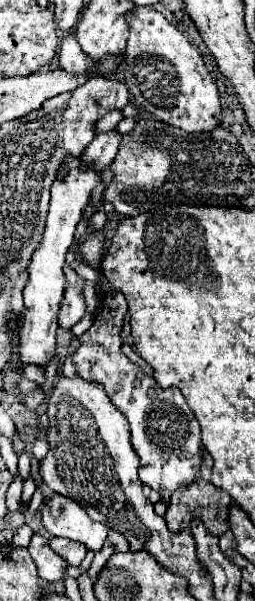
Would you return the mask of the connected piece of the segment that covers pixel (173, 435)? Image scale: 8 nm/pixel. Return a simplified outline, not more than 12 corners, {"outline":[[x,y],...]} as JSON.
{"outline":[[126,300],[100,310],[72,354],[126,416],[140,480],[164,500],[198,474],[200,426],[178,388],[122,354]]}

